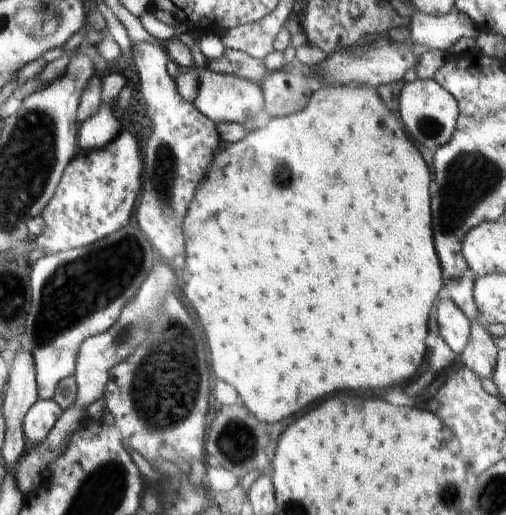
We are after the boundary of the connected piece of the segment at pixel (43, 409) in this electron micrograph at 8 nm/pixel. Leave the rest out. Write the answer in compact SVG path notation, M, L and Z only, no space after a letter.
M52 398L38 399L22 419L22 431L26 442L31 446L44 441L65 411Z

